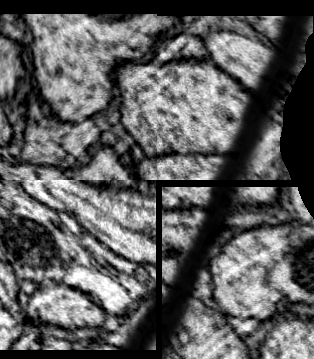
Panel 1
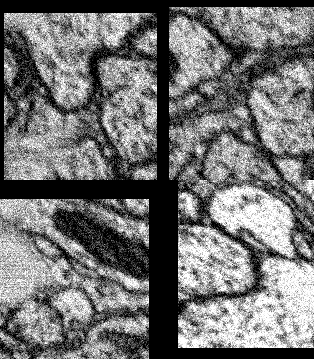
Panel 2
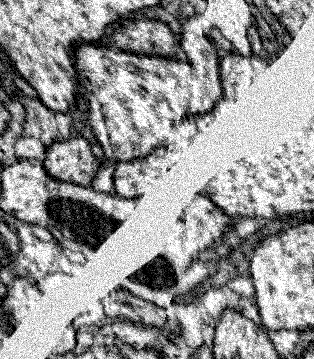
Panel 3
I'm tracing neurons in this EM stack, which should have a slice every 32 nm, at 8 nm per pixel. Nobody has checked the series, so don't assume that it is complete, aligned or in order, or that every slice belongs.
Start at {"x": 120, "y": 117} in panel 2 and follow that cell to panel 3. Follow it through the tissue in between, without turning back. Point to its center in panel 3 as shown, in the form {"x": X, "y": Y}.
{"x": 134, "y": 103}

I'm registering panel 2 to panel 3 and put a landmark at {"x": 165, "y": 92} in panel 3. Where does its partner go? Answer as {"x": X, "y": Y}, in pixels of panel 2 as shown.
{"x": 187, "y": 251}

